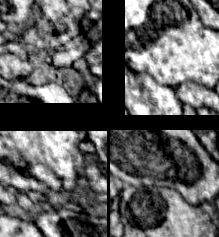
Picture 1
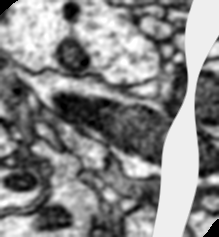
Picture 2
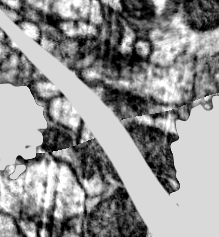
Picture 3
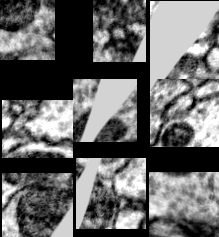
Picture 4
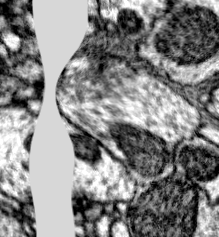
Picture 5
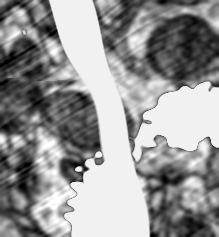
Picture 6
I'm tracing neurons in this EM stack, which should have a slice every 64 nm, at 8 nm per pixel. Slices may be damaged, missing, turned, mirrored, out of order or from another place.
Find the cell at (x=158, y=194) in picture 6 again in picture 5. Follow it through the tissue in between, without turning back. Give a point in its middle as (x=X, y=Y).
(x=26, y=92)

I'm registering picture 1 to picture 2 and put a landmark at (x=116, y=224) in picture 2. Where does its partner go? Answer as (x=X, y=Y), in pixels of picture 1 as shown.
(x=87, y=48)

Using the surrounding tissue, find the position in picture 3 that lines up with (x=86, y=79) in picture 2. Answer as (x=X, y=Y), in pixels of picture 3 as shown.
(x=78, y=136)

